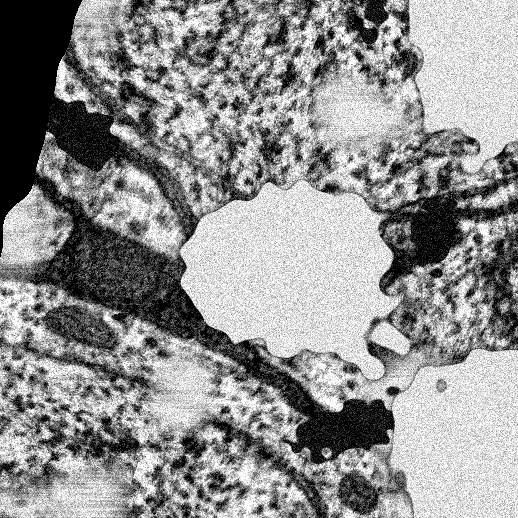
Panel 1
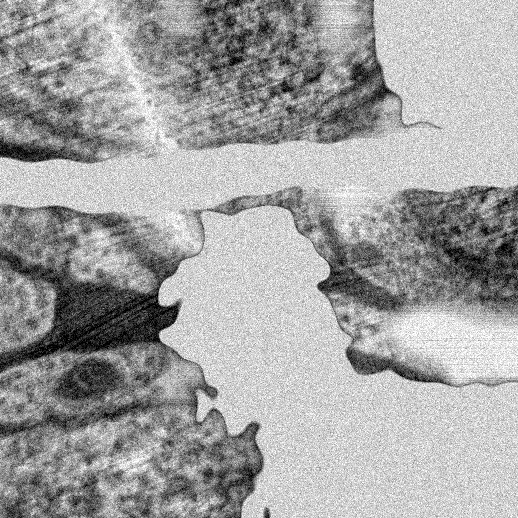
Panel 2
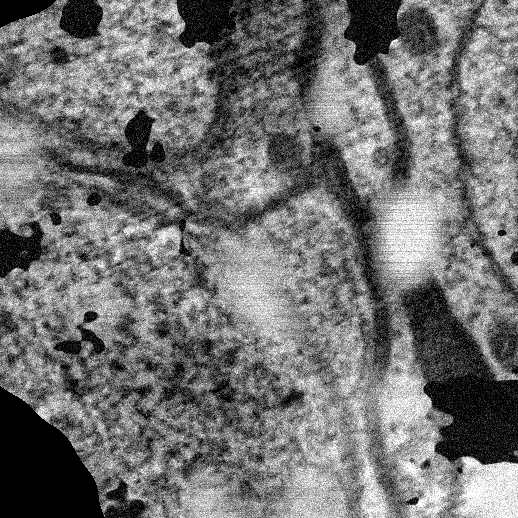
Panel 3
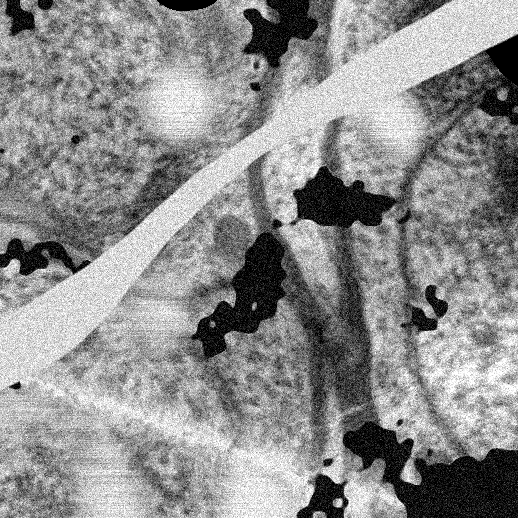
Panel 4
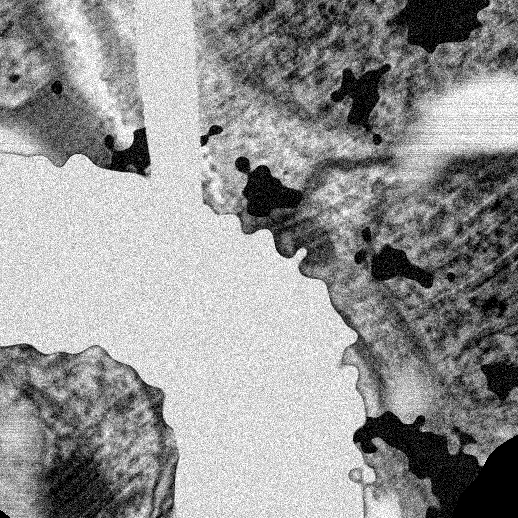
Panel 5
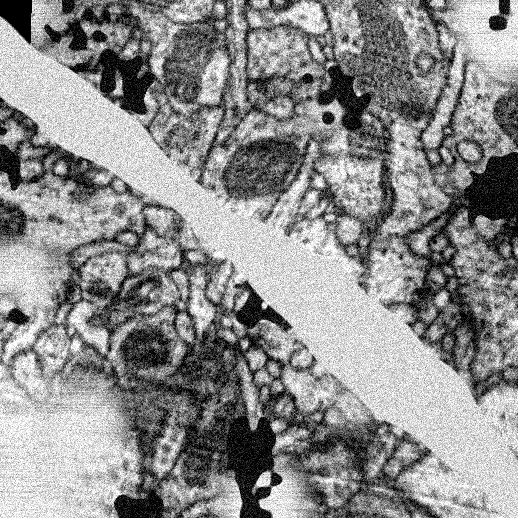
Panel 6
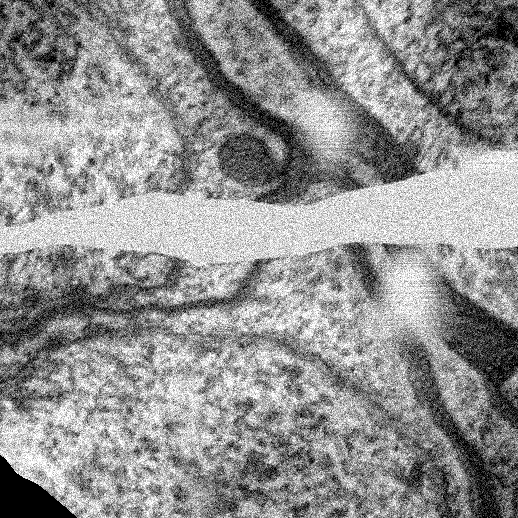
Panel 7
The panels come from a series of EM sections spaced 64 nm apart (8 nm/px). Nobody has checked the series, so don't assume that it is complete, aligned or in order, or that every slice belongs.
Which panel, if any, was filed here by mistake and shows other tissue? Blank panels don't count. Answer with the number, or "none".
6

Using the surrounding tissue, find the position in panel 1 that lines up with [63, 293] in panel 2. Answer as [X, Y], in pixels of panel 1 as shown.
[83, 230]

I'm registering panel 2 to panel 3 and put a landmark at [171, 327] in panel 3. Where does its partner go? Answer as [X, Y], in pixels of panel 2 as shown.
[263, 40]

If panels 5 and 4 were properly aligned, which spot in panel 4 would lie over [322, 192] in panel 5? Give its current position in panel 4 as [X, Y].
[202, 285]

